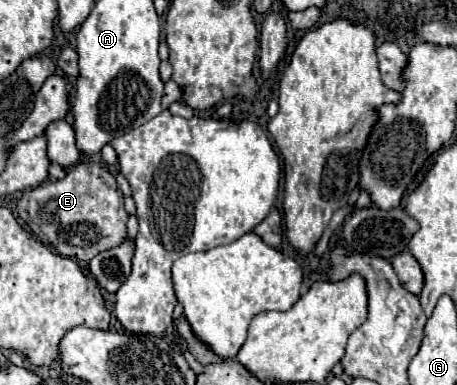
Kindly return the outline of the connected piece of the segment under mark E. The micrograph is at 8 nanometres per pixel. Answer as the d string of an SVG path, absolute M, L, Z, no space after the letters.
M79 162L67 168L67 176L55 182L45 182L17 202L17 216L29 224L31 232L53 246L61 256L89 262L99 252L117 248L127 238L127 218L123 208L123 192L115 176L101 164Z

